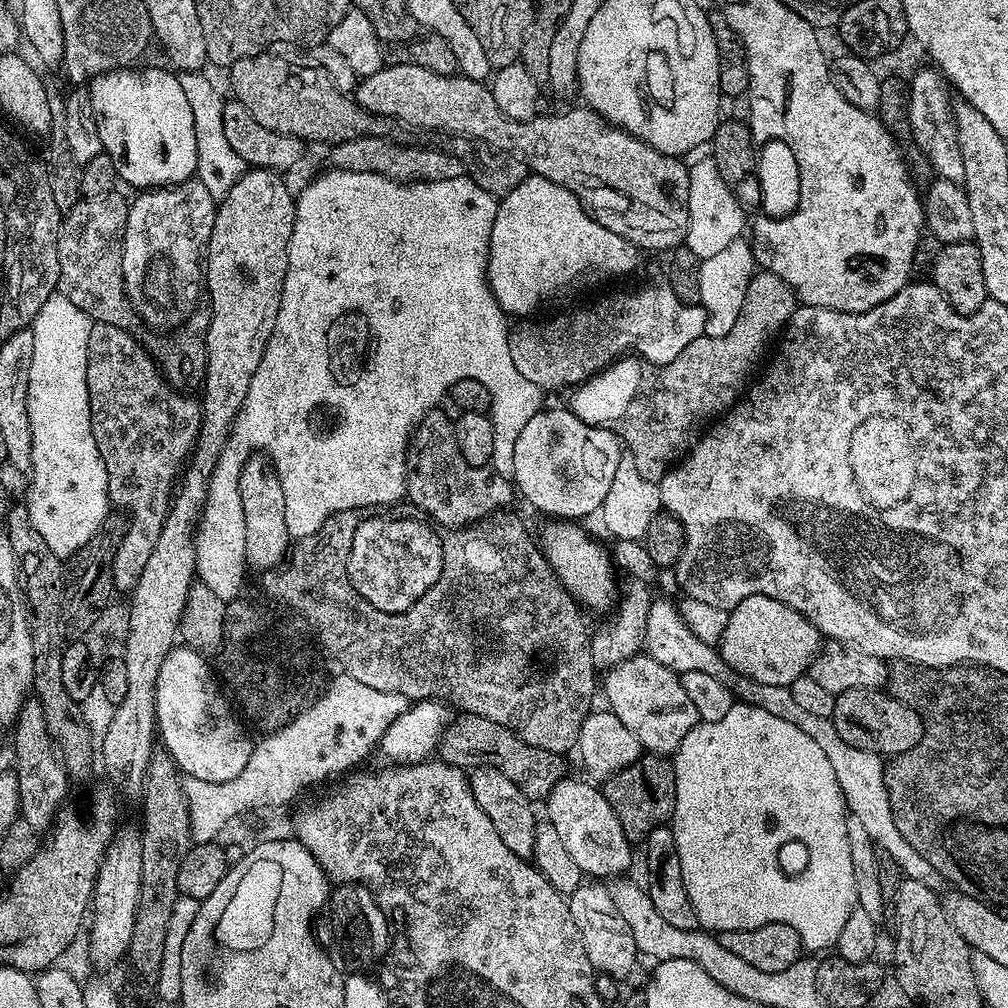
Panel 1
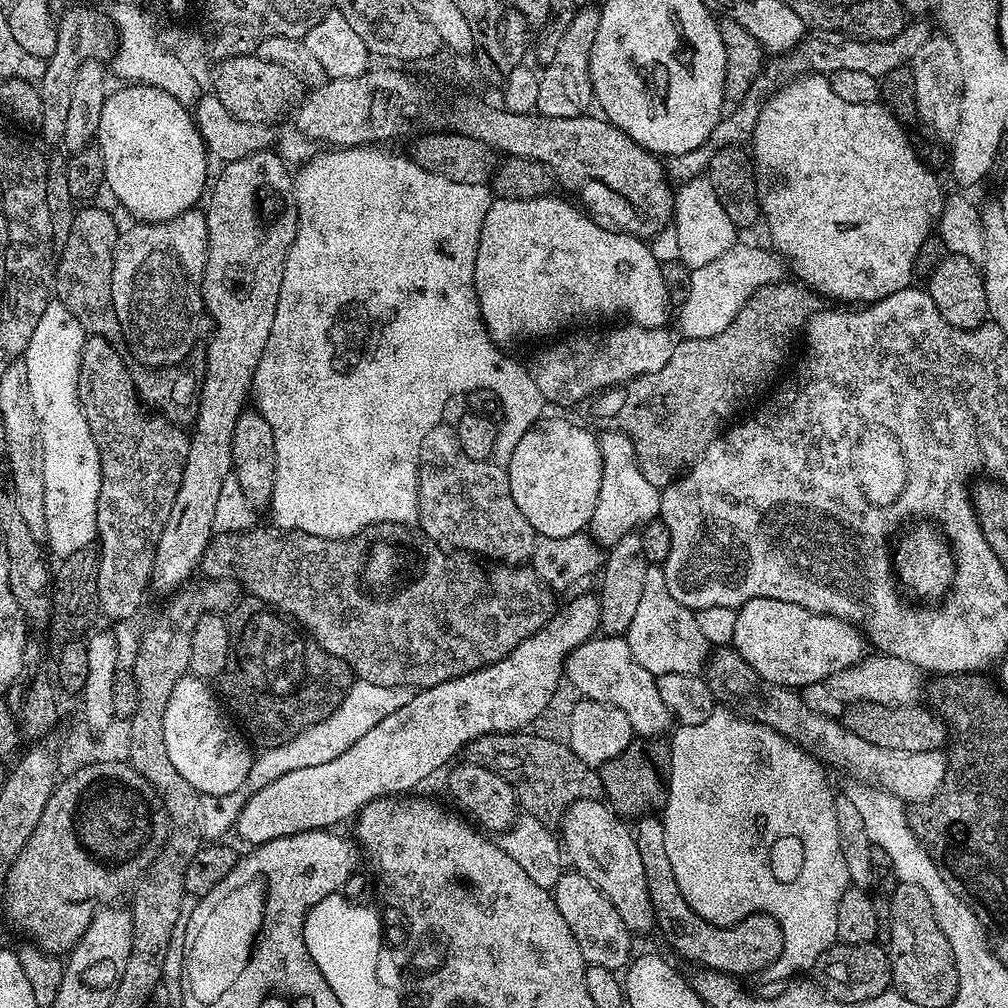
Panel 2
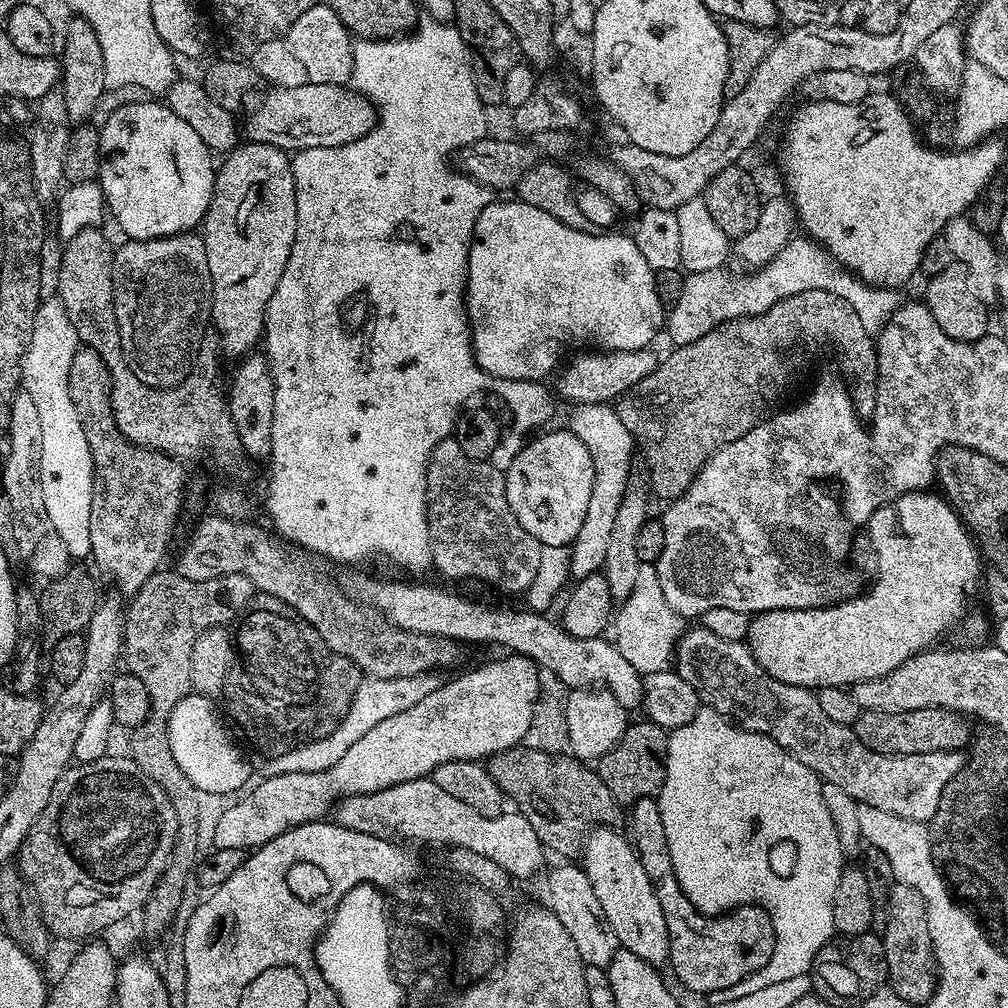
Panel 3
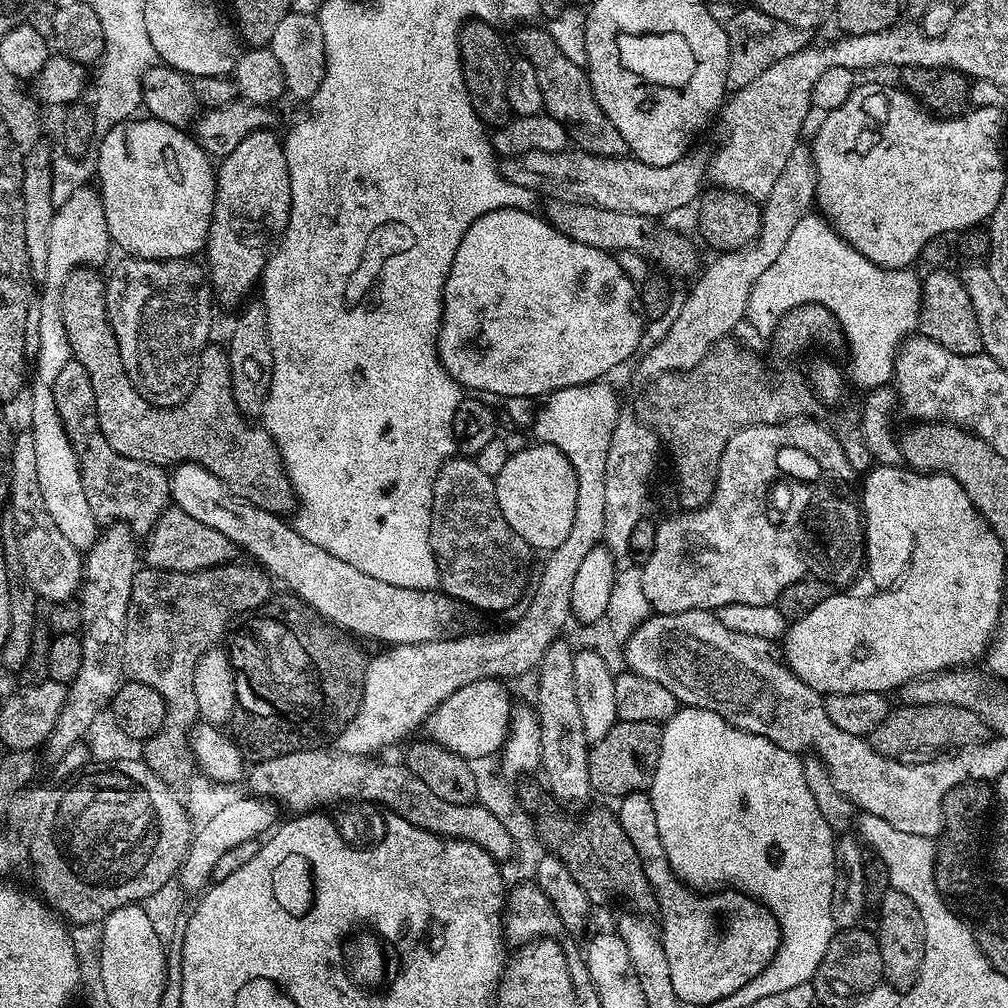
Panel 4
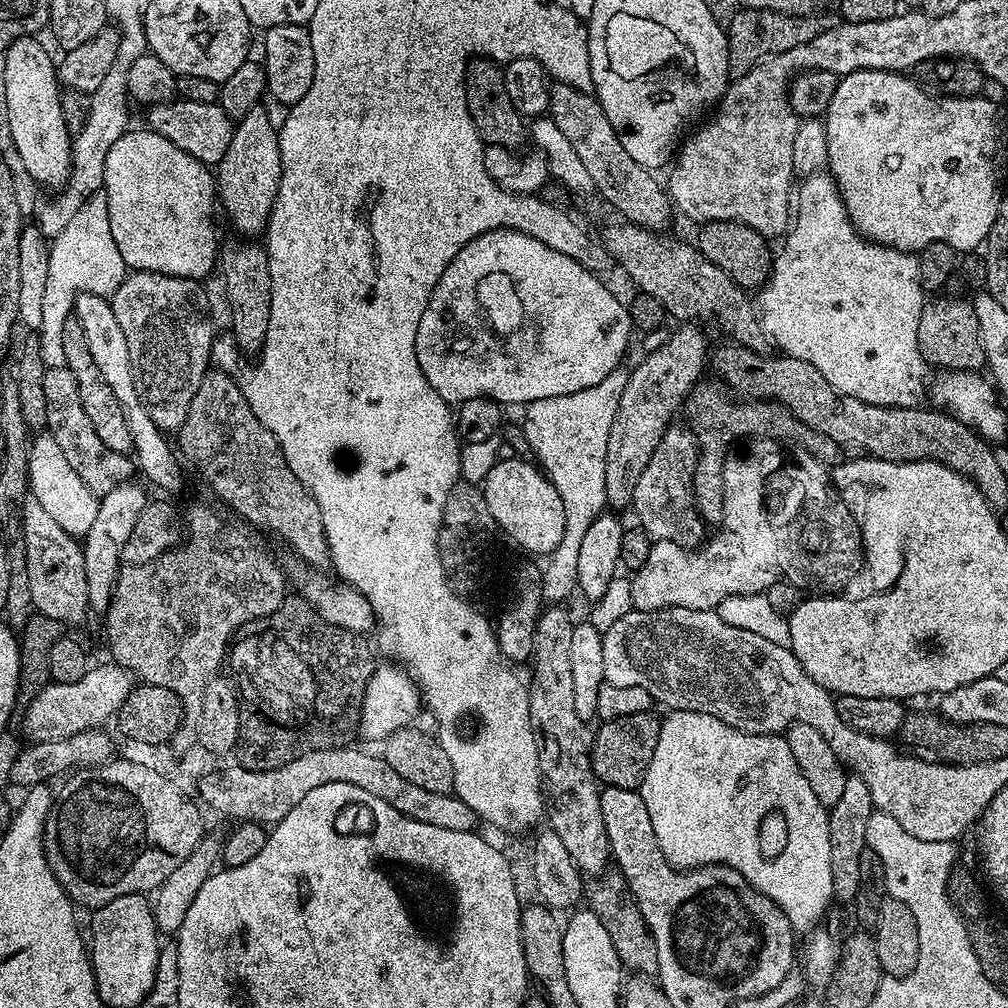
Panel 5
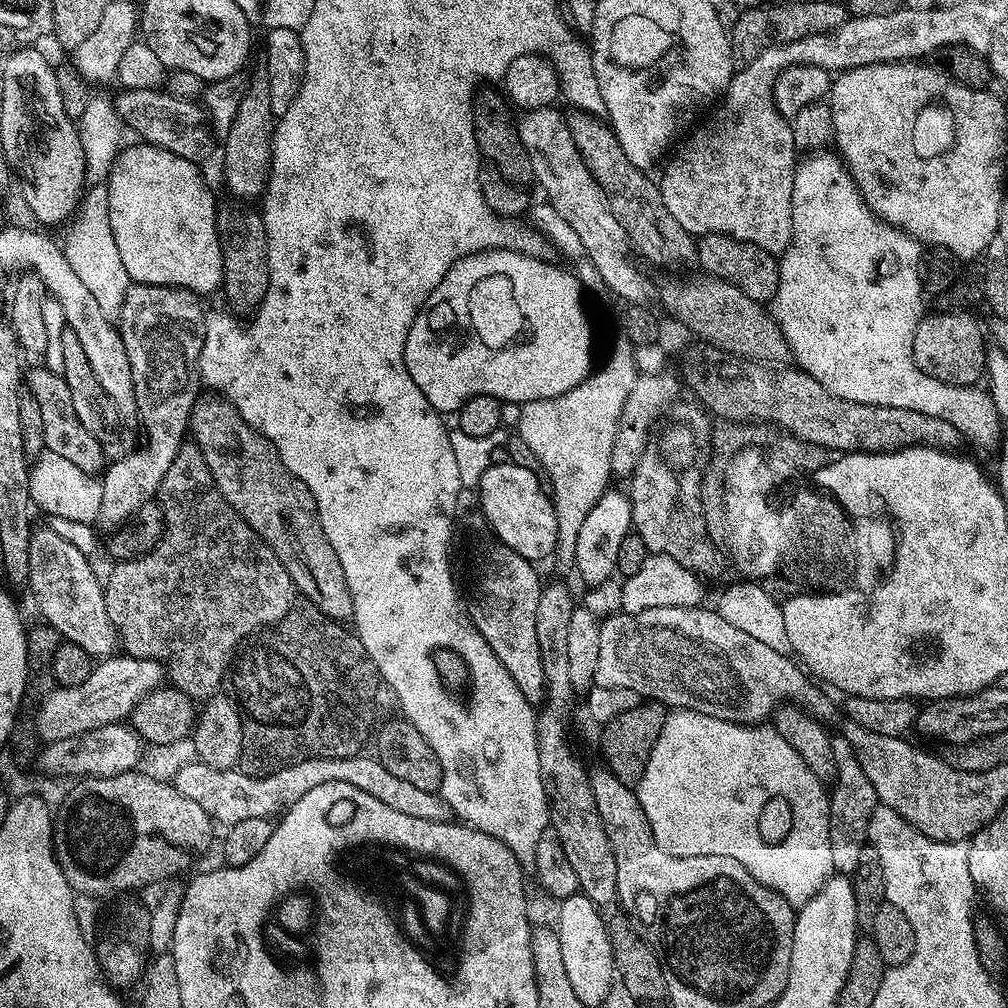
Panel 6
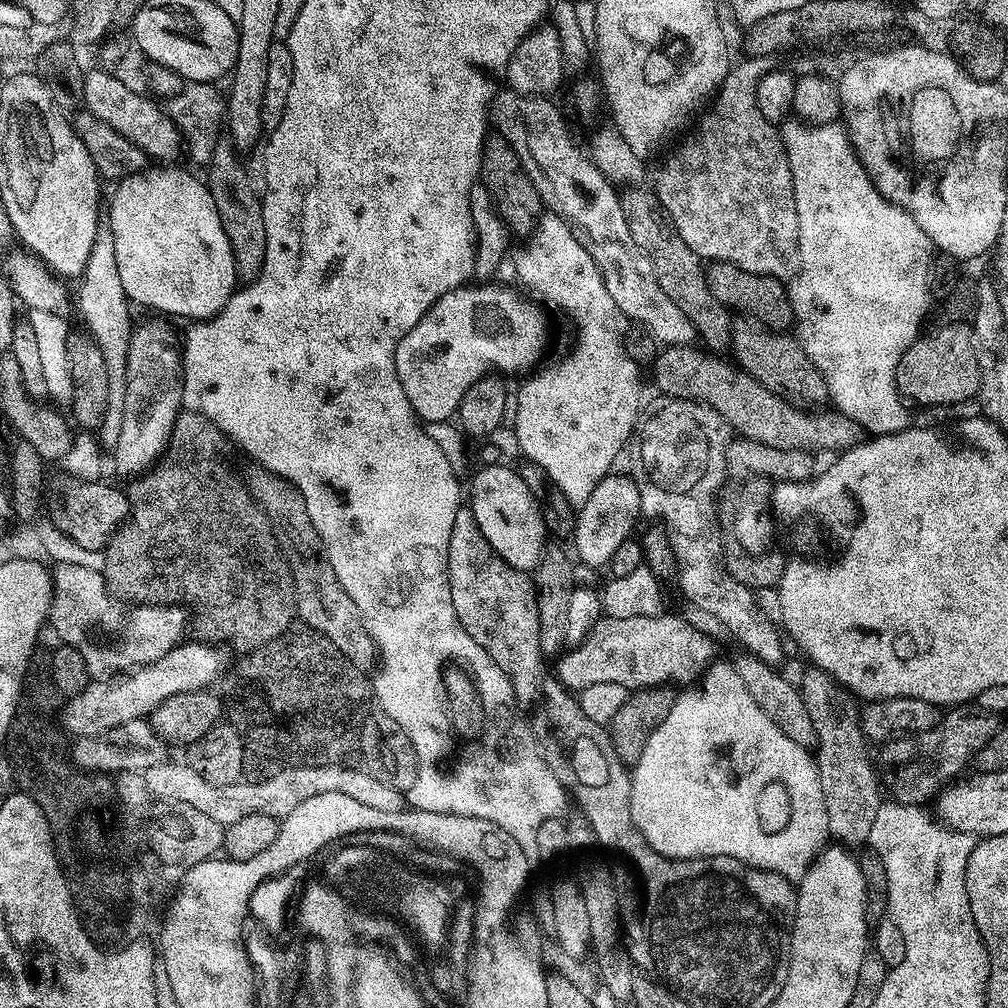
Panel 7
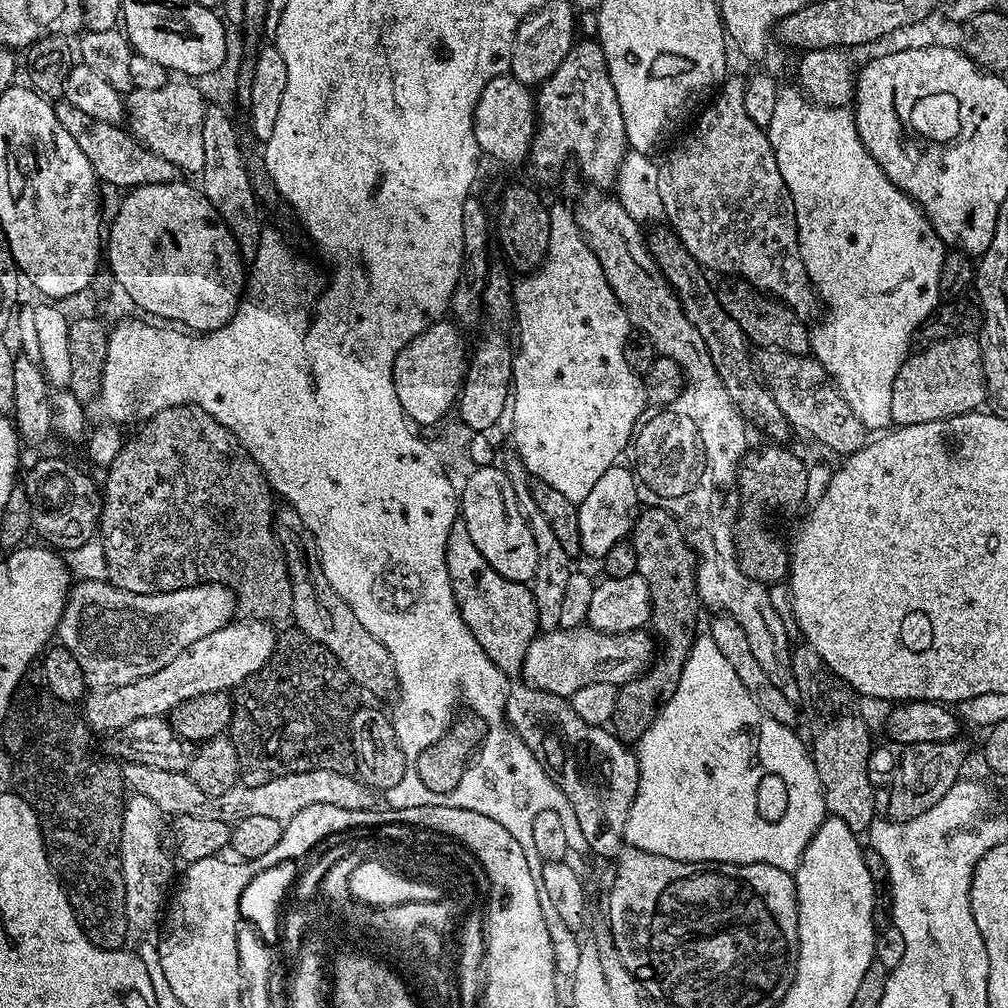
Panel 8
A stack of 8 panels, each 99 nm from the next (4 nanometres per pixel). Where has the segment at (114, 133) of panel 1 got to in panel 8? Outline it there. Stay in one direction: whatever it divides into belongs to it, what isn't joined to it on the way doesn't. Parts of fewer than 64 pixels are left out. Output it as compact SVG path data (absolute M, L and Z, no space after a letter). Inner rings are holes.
M185 182L174 184L147 184L131 189L127 193L128 200L120 204L120 213L116 216L116 221L112 224L112 233L106 236L106 264L112 267L112 280L120 284L123 289L130 294L130 297L136 303L137 309L141 313L149 312L150 314L160 315L165 322L171 322L176 326L183 326L193 333L213 332L223 326L240 305L240 297L244 295L246 287L246 264L240 255L240 248L234 242L230 230L220 221L220 215L210 206L210 202L205 198L203 191L199 187L191 188Z

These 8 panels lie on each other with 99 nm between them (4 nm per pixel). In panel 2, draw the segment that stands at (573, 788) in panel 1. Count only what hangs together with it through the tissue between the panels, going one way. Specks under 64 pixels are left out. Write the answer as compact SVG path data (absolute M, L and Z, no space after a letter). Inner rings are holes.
M603 799L576 800L564 811L562 847L571 867L602 890L614 910L618 910L618 918L622 918L629 932L639 934L653 931L656 915L650 906L646 870L642 870L642 858L638 855L633 829L624 824L627 823L618 818Z

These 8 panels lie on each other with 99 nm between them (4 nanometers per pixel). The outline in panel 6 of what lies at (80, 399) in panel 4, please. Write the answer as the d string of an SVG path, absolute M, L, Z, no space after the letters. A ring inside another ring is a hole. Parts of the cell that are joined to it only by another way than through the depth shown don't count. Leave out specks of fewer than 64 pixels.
M32 366L26 372L26 388L37 400L42 412L45 449L58 454L58 458L70 458L70 462L74 462L74 466L82 470L95 473L105 463L104 452L100 449L101 441L94 434L90 434L90 430L82 426L82 422L78 422L78 414L74 414L74 401L70 399L70 386L66 386L64 377L59 371L47 366Z

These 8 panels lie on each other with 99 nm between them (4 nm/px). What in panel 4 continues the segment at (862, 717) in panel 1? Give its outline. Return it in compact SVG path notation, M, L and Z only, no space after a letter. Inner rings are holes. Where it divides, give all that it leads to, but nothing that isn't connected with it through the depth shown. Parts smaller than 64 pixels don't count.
M949 704L930 706L896 706L889 711L888 717L872 732L870 743L875 752L891 760L901 760L903 764L921 764L923 760L937 754L948 754L953 750L982 746L990 739L987 722L974 710Z

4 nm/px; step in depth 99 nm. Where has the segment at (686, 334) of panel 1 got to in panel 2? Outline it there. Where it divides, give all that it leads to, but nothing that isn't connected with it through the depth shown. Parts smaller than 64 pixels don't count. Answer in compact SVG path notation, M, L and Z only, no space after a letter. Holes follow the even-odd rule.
M624 326L628 328L612 328L608 333L600 332L596 333L596 330L592 330L589 336L572 336L569 340L560 340L557 339L555 342L557 344L552 344L549 348L544 348L540 353L536 356L536 361L533 364L530 364L530 371L532 377L534 378L534 382L538 386L538 390L542 390L542 394L544 395L545 401L549 405L552 404L561 404L562 407L568 408L571 404L580 404L584 399L589 396L589 398L595 397L599 393L607 392L609 389L612 389L612 382L615 380L622 380L624 377L628 377L630 375L636 375L636 372L644 372L644 371L652 371L653 369L658 368L662 370L662 366L666 366L666 362L670 362L670 354L674 354L674 350L677 346L677 341L675 339L672 340L672 336L668 333L669 329L667 327L663 328L638 328L635 326Z

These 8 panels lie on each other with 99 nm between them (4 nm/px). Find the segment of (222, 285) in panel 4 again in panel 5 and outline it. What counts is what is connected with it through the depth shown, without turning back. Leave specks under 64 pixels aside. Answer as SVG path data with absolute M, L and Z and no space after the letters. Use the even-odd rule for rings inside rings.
M257 106L235 121L230 146L214 168L214 183L219 207L224 208L228 220L245 237L263 233L274 206L274 198L280 185L280 138L277 125L272 124L264 106Z

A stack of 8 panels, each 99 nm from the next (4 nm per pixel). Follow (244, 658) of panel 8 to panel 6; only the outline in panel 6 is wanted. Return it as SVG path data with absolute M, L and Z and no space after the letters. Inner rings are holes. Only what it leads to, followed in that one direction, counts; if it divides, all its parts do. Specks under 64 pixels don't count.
M127 654L101 659L82 686L57 687L44 697L36 715L37 735L43 741L51 742L98 730L98 726L127 721L140 699L161 687L165 680L166 668L159 660L135 660Z

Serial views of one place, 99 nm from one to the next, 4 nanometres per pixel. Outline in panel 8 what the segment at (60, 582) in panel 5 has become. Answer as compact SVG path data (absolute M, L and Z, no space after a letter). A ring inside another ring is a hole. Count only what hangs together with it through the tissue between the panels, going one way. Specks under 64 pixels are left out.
M77 579L71 585L68 601L62 610L58 640L66 650L70 650L70 654L74 654L74 658L78 658L78 666L82 666L84 682L89 689L117 688L138 678L146 678L146 674L154 674L154 670L162 670L166 662L174 662L182 650L189 648L197 636L226 626L236 612L236 595L224 584L205 582L173 592L134 594L114 587L107 580Z

